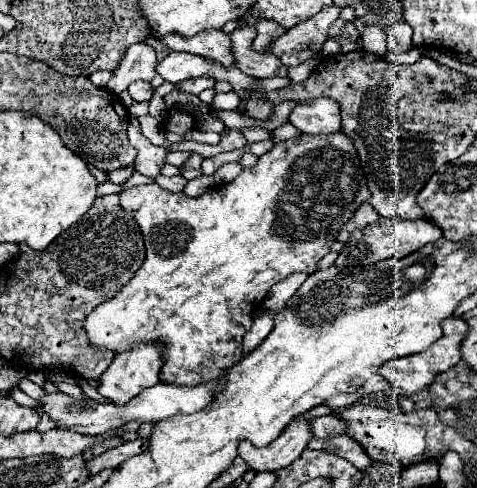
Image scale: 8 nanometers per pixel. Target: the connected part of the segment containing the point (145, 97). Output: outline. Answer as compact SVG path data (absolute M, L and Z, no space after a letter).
M138 81L138 83L132 83L132 85L128 87L128 93L130 93L130 97L132 97L134 101L150 103L150 99L152 99L152 95L154 95L154 89L152 89L152 85L146 83L146 81Z

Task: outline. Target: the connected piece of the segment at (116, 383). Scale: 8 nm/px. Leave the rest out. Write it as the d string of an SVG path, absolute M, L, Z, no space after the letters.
M142 345L134 347L134 351L128 351L124 355L116 355L112 365L98 379L98 393L112 401L114 405L126 405L132 397L158 383L158 371L162 369L160 353L162 353L160 345Z

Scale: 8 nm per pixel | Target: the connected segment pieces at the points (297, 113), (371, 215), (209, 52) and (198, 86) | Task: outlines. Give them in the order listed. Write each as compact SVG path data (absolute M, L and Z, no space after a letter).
M310 99L294 107L290 123L308 135L334 133L340 131L342 125L340 107L334 103L334 99Z
M362 203L362 207L358 207L358 211L352 215L352 219L342 227L342 231L340 231L340 241L346 241L354 229L372 225L372 223L376 223L378 219L380 219L380 215L374 211L374 207L370 207L370 203Z
M200 31L198 35L194 35L194 39L182 39L180 35L170 35L170 39L162 39L162 43L168 45L172 51L202 55L210 61L220 63L226 69L236 65L230 35L222 31Z
M202 75L202 77L186 79L186 81L178 83L178 89L180 89L180 91L186 91L186 93L194 93L194 95L198 95L200 91L210 89L210 87L214 87L214 85L216 85L216 81L214 81L210 75Z

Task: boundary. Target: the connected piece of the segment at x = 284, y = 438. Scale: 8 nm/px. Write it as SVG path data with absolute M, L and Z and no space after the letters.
M298 417L270 445L258 449L252 443L240 443L238 453L250 469L274 471L274 469L280 469L280 467L288 467L292 461L296 461L298 455L306 449L310 439L312 439L310 421L304 419L304 417Z

